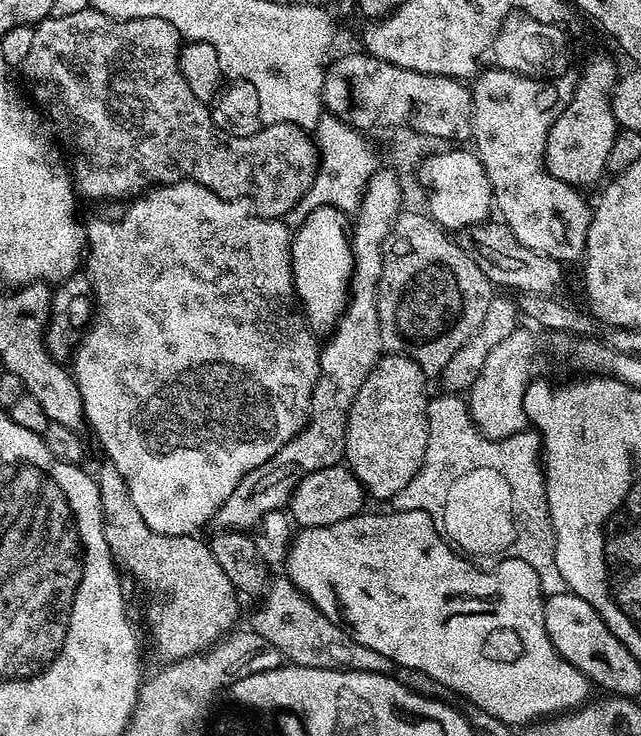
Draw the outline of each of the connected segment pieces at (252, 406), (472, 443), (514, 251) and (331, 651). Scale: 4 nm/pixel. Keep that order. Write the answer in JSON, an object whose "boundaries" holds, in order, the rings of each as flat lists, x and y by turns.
{"boundaries":[[[179,180,173,184,153,186,147,189,139,198,133,199,129,204,132,205,121,214,120,220,87,221,86,271,92,283,94,315,92,323,88,325,84,335,80,337,80,343,76,345,74,359,70,364,70,371,75,376,76,385,82,394,84,418,87,427,89,429,92,427,97,438,100,439,100,444,104,447,105,454,108,455,105,456,107,463,113,464,118,470,118,474,122,474,122,478,126,478,126,487,130,490,130,498,134,502,134,506,138,506,138,514,142,514,142,522,146,522,146,526,150,526,150,530,154,530,158,534,190,536,199,533,201,531,199,528,207,520,209,523,215,517,216,512,222,506,222,502,226,502,226,498,230,498,234,486,238,486,242,482,242,478,246,474,250,474,250,470,254,470,258,466,262,466,262,462,274,458,274,454,278,454,278,450,282,450,282,446,286,446,286,442,290,442,290,438,294,438,304,429,304,425,308,422,308,414,312,410,312,395,314,394,314,386,318,382,318,374,320,373,321,345,318,343,317,337,309,330,308,321,303,311,298,307,296,287,292,277,293,233,290,231,290,228,288,232,283,219,271,220,265,216,259,216,251,204,242,200,224,200,218,194,206,190,206,186,198,186,192,180]],[[439,394,433,395,428,401,428,437,426,438,426,452,422,458,420,469,408,482,402,490,398,490,398,494,393,496,390,504,393,509,417,508,426,514,430,514,430,518,436,524,436,529,441,532,444,539,452,545,453,548,459,550,465,557,477,558,476,556,493,556,493,561,509,560,510,558,522,558,526,562,530,562,530,566,534,566,534,570,540,579,540,590,545,597,554,594,562,594,568,591,566,586,566,578,562,578,562,574,558,574,558,562,556,561,556,539,554,538,554,530,550,522,550,514,548,513,548,503,546,502,546,486,544,485,544,469,542,467,542,445,540,443,540,433,535,430,525,430,507,436,501,440,491,440,488,436,484,436,476,428,472,416,468,413,468,406,465,397,460,394]],[[481,222,459,229,460,249,472,255,482,274,486,274,486,278,492,281,493,285,500,287,501,284,504,287,501,289,504,290,517,288,517,293,520,294,533,292,536,296,555,297,556,291,564,284,565,265,554,258,546,258,546,254,538,254,522,246,522,242,518,242,518,238,514,238,512,231,502,222,492,223]],[[287,577,273,579,265,589,260,608,254,616,252,630,269,639,283,654,289,665,297,668,321,668,322,670,342,670,343,672,365,672,366,674,393,675,394,665,386,654,362,646,348,632,348,629,330,622,326,614,318,610,303,596]]]}

